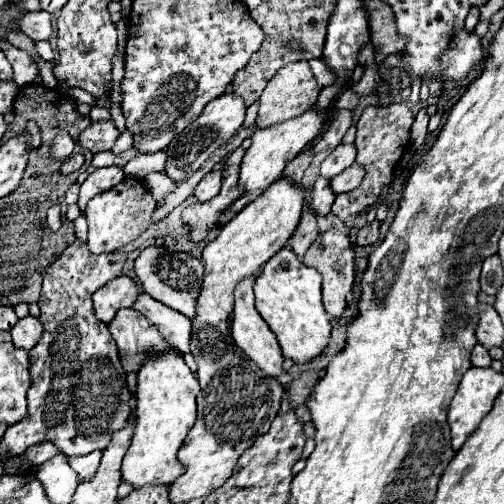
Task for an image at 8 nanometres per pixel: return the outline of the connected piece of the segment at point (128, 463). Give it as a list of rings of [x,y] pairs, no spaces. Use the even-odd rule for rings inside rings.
[[[171,350],[159,354],[143,364],[137,374],[137,426],[131,446],[123,458],[123,482],[131,484],[133,488],[143,488],[145,484],[171,486],[173,480],[185,472],[177,460],[177,452],[195,424],[197,392],[199,382],[195,374],[185,366],[179,352]]]

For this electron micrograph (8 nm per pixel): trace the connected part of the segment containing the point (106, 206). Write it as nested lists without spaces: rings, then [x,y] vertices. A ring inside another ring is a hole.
[[[125,178],[109,192],[95,196],[93,200],[89,200],[85,210],[85,216],[89,222],[89,238],[87,238],[89,250],[93,250],[93,254],[121,250],[123,246],[127,246],[129,242],[141,236],[141,232],[151,222],[153,210],[155,210],[155,200],[147,190],[147,186],[143,184],[143,180],[137,180],[137,178]]]

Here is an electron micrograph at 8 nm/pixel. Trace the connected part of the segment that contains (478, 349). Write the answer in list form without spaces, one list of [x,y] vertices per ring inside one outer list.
[[[477,344],[477,346],[473,348],[471,364],[473,364],[473,366],[479,366],[479,368],[487,368],[487,366],[491,366],[491,356],[489,356],[487,348],[483,348],[481,344]]]

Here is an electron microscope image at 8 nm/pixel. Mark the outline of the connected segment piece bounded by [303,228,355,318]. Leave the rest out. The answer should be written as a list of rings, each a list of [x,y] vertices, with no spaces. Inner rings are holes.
[[[327,230],[321,232],[317,236],[317,240],[309,246],[307,254],[303,256],[303,264],[309,268],[315,268],[321,276],[323,276],[323,306],[327,310],[329,316],[339,318],[347,306],[347,294],[353,288],[353,278],[355,278],[355,264],[353,264],[353,244],[349,238],[349,246],[337,246],[335,242],[345,242],[345,240],[337,240],[337,238],[349,238],[347,232],[341,230]]]

